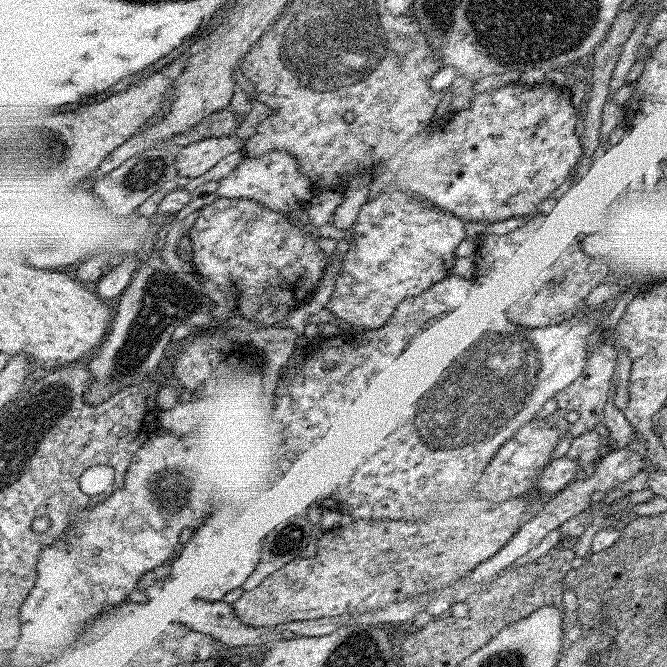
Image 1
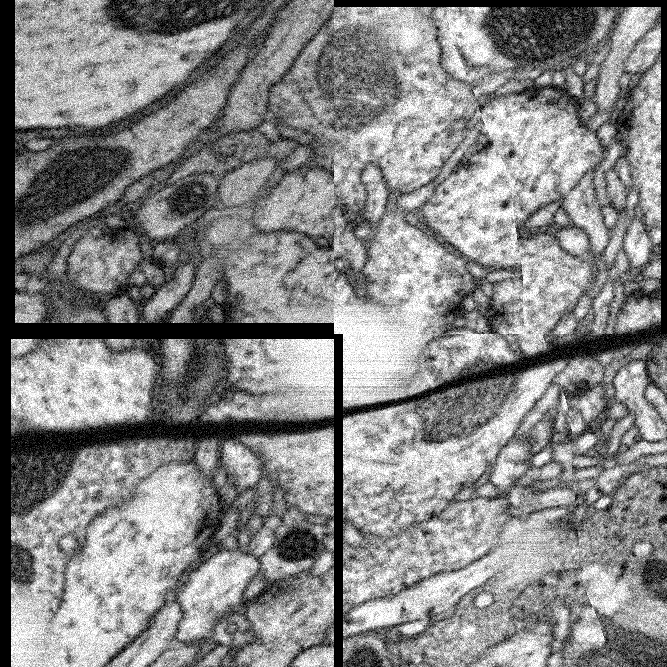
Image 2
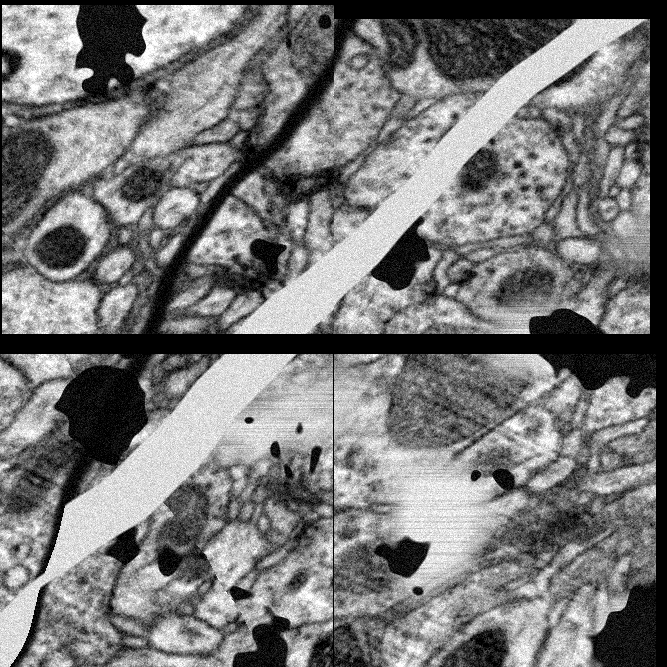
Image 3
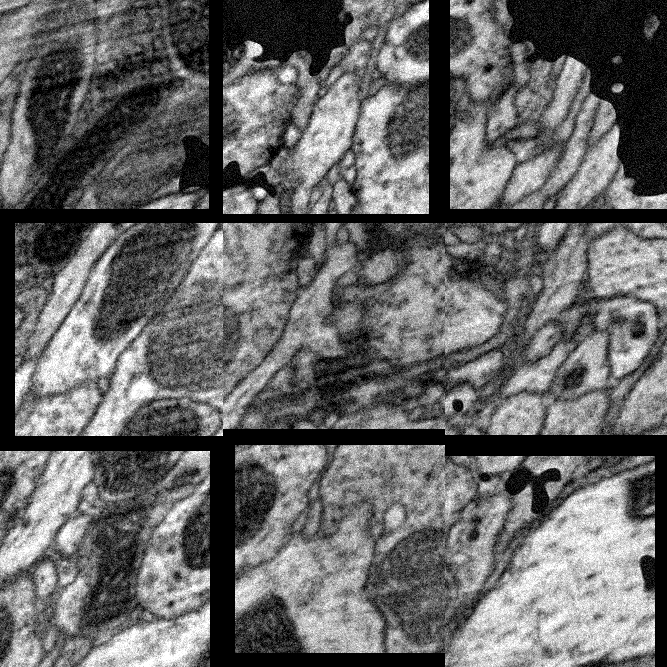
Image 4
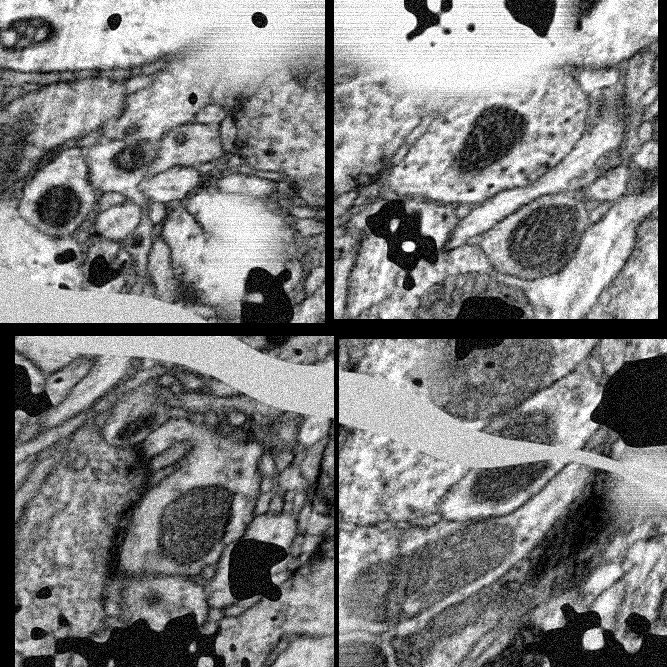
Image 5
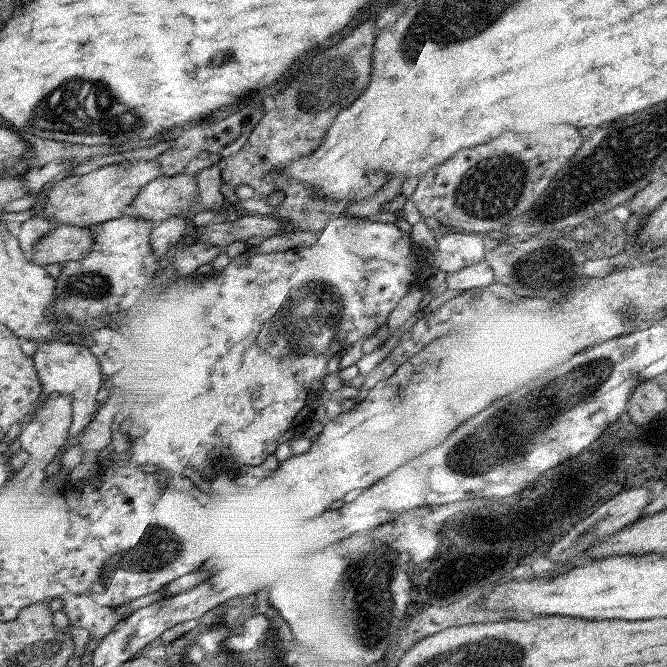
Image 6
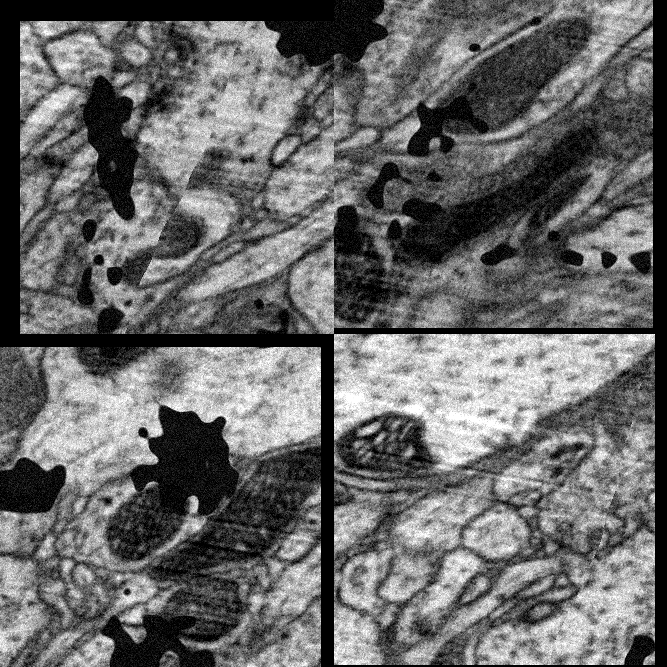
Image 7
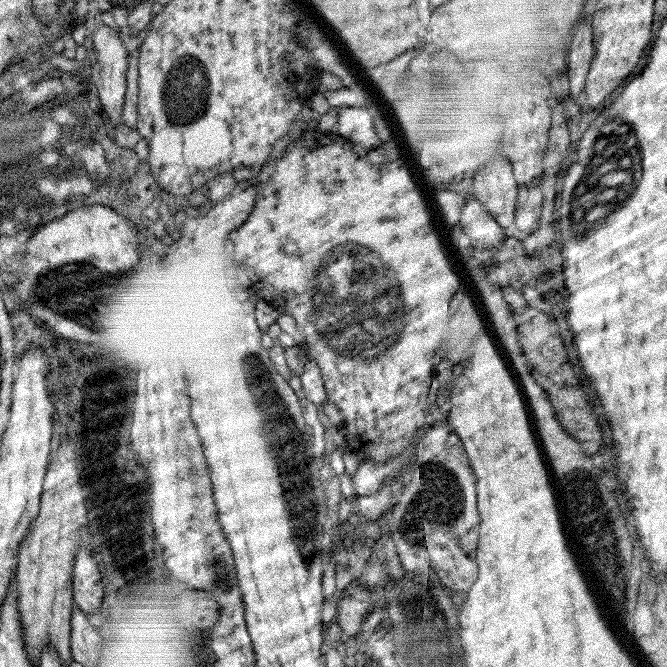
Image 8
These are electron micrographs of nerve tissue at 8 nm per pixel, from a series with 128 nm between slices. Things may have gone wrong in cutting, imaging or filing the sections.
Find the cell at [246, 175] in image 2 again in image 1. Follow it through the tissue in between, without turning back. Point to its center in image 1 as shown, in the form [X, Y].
[195, 160]

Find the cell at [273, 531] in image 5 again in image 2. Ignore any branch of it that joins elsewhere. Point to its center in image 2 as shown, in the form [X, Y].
[215, 588]

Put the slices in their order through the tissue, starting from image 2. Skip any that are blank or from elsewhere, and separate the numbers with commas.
2, 1, 3, 5, 4, 7, 6, 8

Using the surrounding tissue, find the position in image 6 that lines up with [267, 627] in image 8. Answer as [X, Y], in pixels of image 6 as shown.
[632, 314]

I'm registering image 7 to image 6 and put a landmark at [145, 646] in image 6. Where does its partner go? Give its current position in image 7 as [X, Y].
[165, 327]

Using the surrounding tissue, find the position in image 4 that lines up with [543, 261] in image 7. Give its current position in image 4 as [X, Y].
[27, 113]

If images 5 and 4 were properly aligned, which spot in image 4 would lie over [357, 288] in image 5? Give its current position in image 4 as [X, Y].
[308, 331]

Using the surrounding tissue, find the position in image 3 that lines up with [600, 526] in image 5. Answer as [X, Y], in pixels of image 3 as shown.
[581, 525]

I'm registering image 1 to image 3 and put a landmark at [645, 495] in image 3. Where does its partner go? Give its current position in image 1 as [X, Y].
[666, 486]

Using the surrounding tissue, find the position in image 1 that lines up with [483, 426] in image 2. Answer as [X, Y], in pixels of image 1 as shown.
[481, 433]

